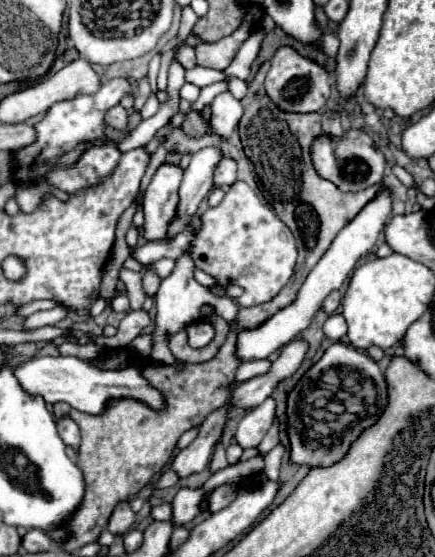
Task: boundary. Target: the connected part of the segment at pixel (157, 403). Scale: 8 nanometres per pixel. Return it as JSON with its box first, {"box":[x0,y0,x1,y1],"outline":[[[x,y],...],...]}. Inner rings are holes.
{"box":[17,356,163,414],"outline":[[[45,356],[31,358],[19,364],[17,380],[21,380],[21,388],[25,388],[29,396],[41,396],[47,404],[67,402],[75,410],[87,414],[103,412],[109,398],[135,398],[149,404],[155,410],[163,408],[163,394],[141,376],[139,366],[131,366],[125,370],[99,370],[91,362],[87,364],[85,360],[75,356]]]}

